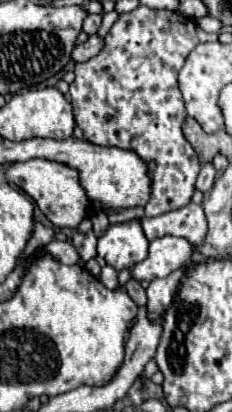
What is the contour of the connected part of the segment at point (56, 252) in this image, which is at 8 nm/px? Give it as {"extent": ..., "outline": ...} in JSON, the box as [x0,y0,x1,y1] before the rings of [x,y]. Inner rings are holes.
{"extent":[40,241,80,265],"outline":[[[50,241],[48,245],[44,245],[44,249],[40,249],[44,253],[50,253],[54,259],[58,259],[60,263],[66,265],[76,265],[80,263],[80,257],[76,253],[76,249],[68,243],[68,241]]]}

